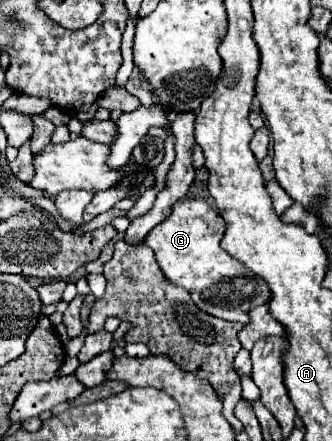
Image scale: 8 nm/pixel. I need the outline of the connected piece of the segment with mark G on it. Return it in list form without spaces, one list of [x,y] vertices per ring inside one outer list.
[[[178,200],[170,218],[154,226],[146,236],[146,246],[154,250],[156,262],[166,280],[174,286],[182,286],[192,294],[192,302],[206,314],[224,320],[248,322],[248,310],[258,304],[266,304],[270,290],[266,282],[260,282],[256,274],[250,274],[236,258],[232,258],[222,246],[224,220],[204,200]]]

